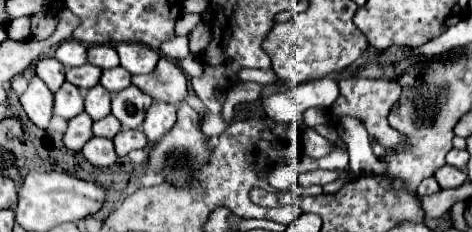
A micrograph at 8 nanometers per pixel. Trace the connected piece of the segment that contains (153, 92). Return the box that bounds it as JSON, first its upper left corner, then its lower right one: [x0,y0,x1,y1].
[132,58,186,104]

